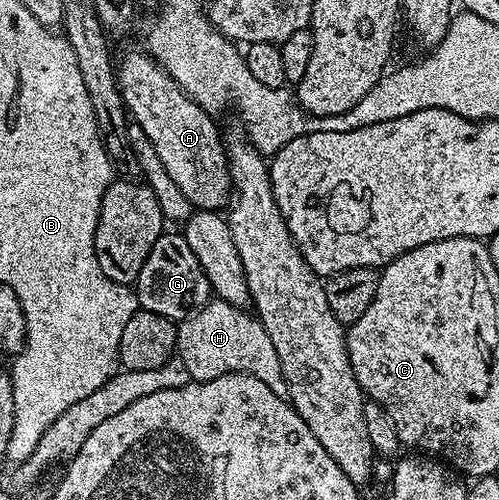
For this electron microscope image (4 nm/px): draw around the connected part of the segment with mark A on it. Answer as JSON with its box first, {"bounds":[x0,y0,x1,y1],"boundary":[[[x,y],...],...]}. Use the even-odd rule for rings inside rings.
{"bounds":[115,50,232,211],"boundary":[[[128,50],[119,55],[118,65],[115,67],[116,82],[120,86],[120,95],[124,101],[124,108],[128,111],[131,121],[136,122],[150,136],[150,144],[154,144],[154,152],[158,152],[166,172],[182,188],[186,200],[192,202],[196,210],[223,211],[229,205],[232,194],[232,177],[228,171],[228,155],[225,143],[220,143],[220,130],[209,111],[202,109],[185,90],[168,75],[163,66],[156,63],[151,54],[140,50]]]}

